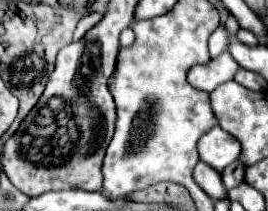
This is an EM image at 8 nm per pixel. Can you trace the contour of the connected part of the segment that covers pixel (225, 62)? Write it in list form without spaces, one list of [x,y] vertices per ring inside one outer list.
[[[224,51],[216,59],[212,59],[210,63],[194,65],[188,71],[188,81],[190,81],[190,85],[194,85],[194,87],[210,93],[220,83],[234,79],[236,71],[238,71],[238,63],[232,59],[232,55],[228,51]]]

